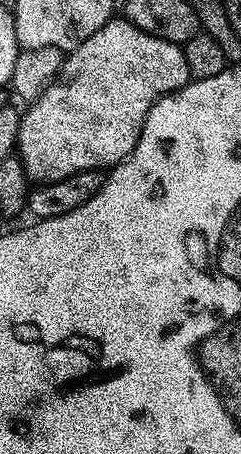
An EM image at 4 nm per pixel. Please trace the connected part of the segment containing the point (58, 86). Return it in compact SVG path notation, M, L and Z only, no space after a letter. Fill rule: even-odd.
M112 19L105 27L101 27L85 43L81 43L76 49L70 50L64 56L63 66L59 68L59 73L47 84L45 91L39 94L34 101L26 106L27 110L22 110L19 119L19 129L17 132L17 156L23 166L23 172L32 182L42 183L45 181L56 181L65 179L74 173L85 173L88 171L107 171L116 165L120 165L126 157L130 157L137 139L141 135L141 127L149 115L149 111L155 106L155 102L161 97L166 97L169 93L174 93L176 89L183 88L189 80L189 67L185 63L185 55L182 48L171 41L166 41L160 37L149 35L140 29L134 29L125 19Z

